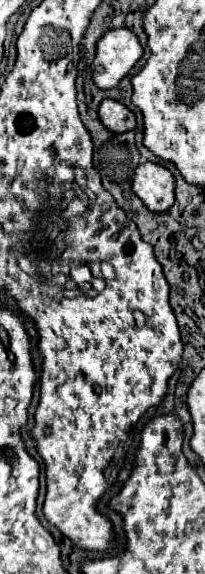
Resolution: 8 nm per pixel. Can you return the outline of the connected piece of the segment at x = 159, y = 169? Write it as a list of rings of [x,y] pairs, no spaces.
[[[142,163],[134,169],[132,191],[150,211],[168,211],[174,203],[174,177],[162,165]]]

